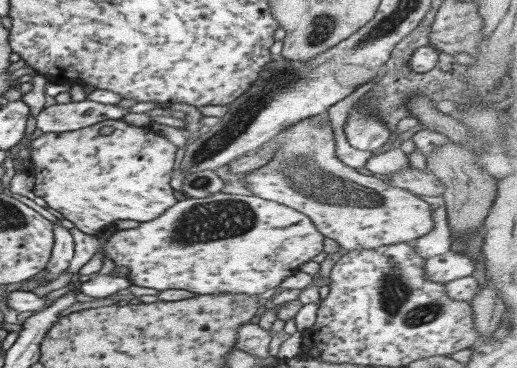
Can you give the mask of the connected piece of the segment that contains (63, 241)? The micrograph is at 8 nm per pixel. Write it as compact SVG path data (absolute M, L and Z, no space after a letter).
M52 223L54 244L51 249L51 257L45 265L45 275L41 278L41 283L48 283L65 271L72 258L73 238L71 234L61 226Z

